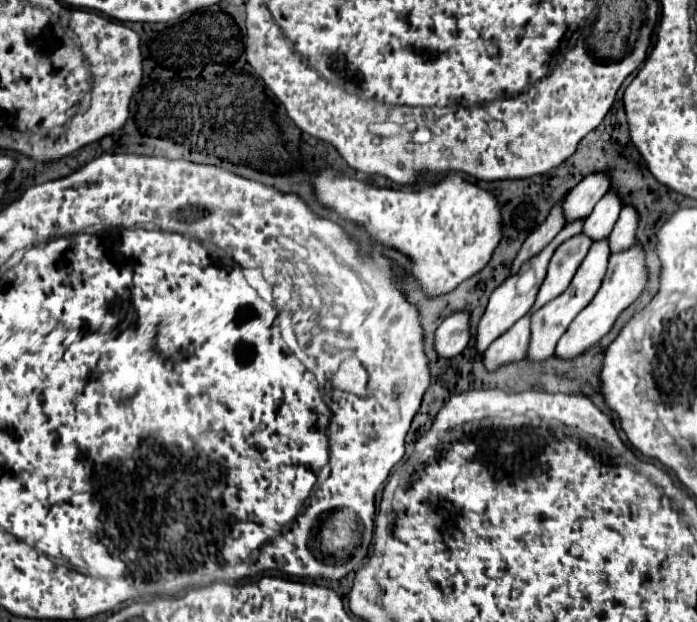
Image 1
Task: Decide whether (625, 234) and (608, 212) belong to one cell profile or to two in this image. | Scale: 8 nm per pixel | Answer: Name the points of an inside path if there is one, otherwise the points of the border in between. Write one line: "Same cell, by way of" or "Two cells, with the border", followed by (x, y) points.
Two cells, with the border (607, 239), (624, 206)

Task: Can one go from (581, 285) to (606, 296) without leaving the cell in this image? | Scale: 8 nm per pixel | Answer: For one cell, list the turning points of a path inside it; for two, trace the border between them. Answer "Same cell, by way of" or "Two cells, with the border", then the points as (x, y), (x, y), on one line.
Two cells, with the border (553, 357), (557, 343), (563, 336), (563, 333), (567, 331), (571, 321), (591, 303), (593, 297), (597, 294), (608, 269), (610, 254)

